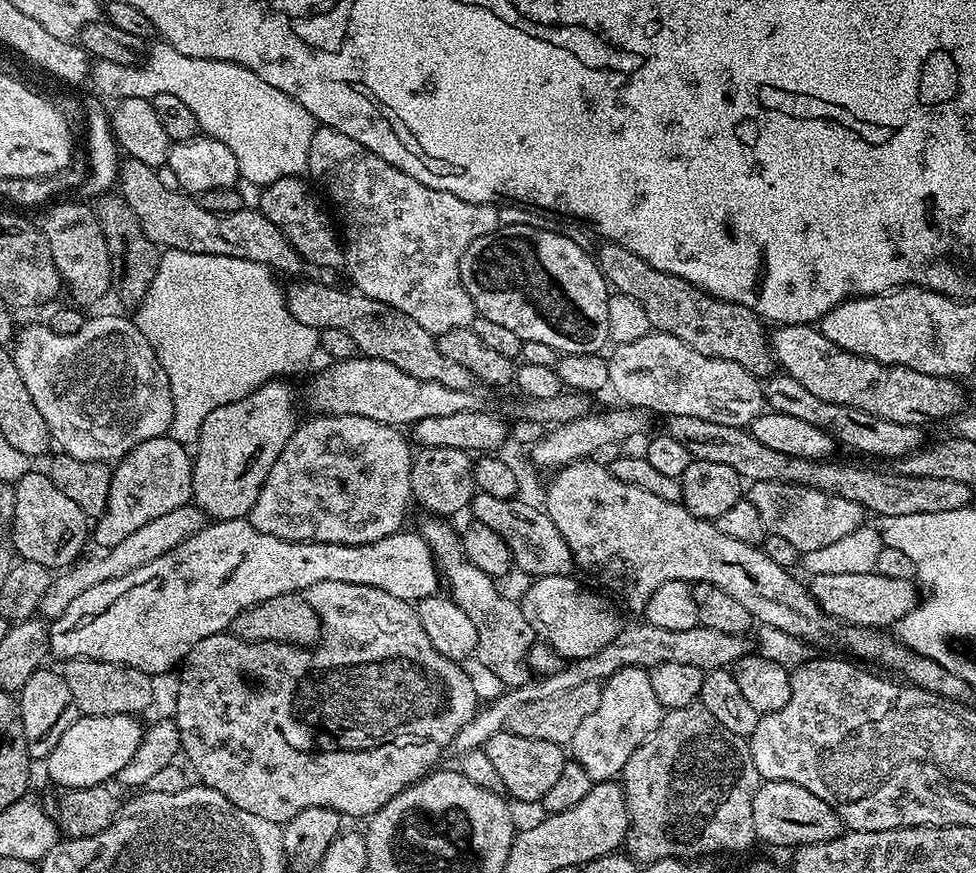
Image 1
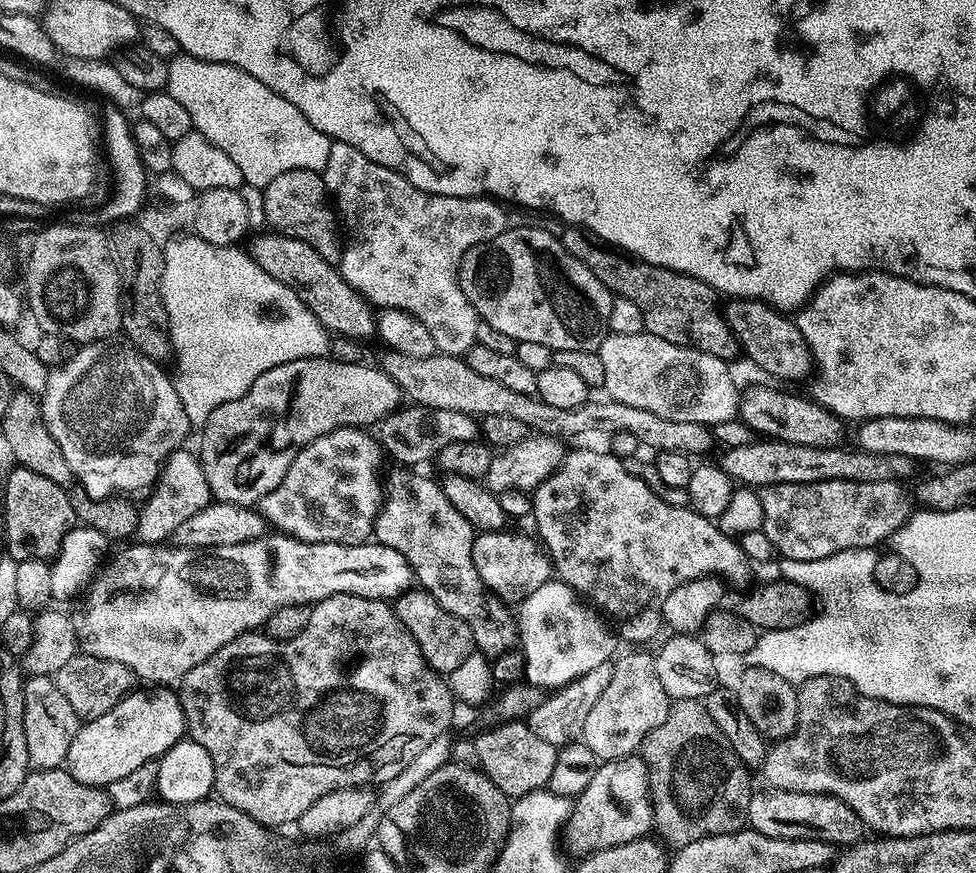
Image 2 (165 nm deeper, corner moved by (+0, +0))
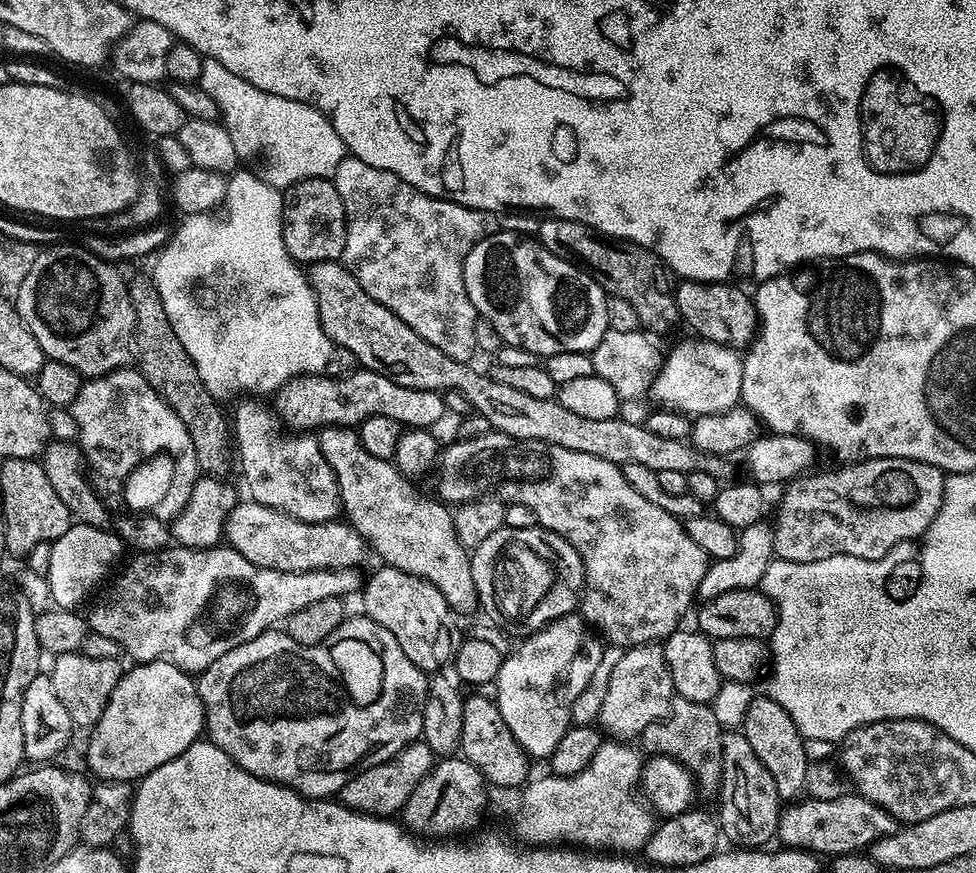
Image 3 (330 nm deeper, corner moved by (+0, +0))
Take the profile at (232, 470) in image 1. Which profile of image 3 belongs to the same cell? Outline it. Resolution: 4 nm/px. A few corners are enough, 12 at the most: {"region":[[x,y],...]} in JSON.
{"region":[[367,370],[295,376],[274,412],[300,434],[371,416],[428,430],[441,393]]}

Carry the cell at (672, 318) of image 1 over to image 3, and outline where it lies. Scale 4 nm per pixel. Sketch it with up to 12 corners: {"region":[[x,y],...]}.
{"region":[[582,222],[540,224],[540,245],[575,261],[641,329],[678,324],[673,273],[650,249]]}

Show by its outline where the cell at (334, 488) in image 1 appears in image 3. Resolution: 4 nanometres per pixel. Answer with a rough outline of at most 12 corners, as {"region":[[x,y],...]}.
{"region":[[263,403],[236,408],[247,495],[296,520],[341,515],[312,434],[284,434]]}

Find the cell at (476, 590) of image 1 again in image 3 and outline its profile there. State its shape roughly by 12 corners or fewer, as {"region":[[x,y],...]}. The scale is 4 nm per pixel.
{"region":[[352,426],[321,428],[343,515],[389,568],[477,611],[469,549]]}

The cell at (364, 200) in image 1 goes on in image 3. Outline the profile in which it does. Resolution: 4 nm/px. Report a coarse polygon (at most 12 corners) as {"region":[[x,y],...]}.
{"region":[[357,156],[342,263],[455,360],[478,352],[464,263],[493,217]]}

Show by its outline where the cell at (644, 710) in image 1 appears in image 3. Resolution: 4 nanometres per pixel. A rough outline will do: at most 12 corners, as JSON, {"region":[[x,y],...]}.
{"region":[[663,643],[626,648],[599,727],[635,741],[668,716]]}

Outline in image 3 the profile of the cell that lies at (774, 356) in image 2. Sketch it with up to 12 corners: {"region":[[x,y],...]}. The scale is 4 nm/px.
{"region":[[681,279],[676,311],[699,339],[744,350],[753,297],[735,283]]}

